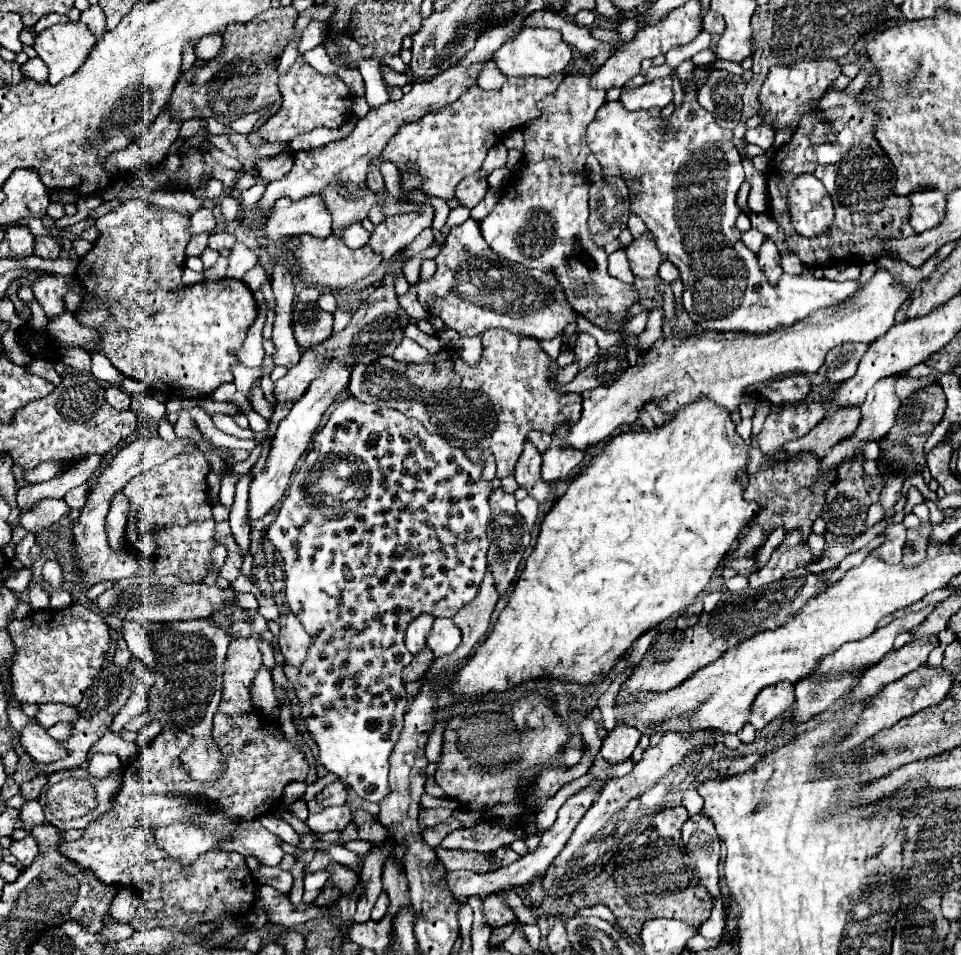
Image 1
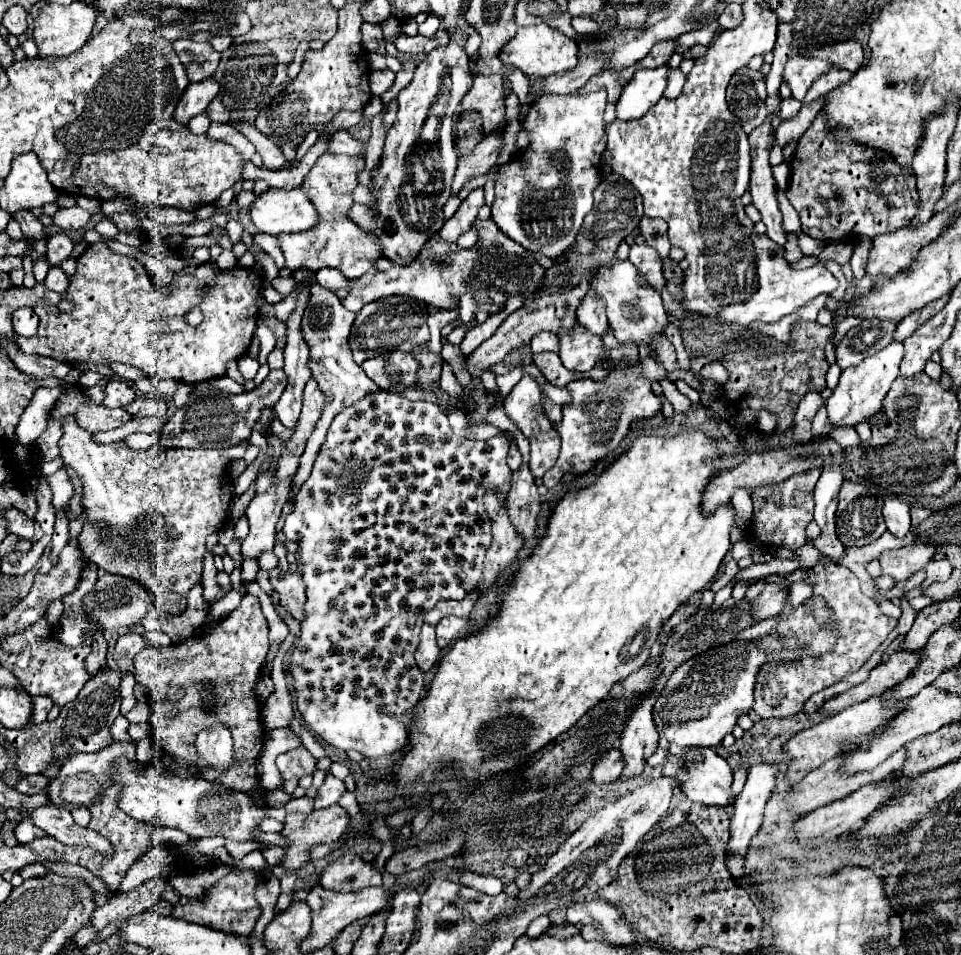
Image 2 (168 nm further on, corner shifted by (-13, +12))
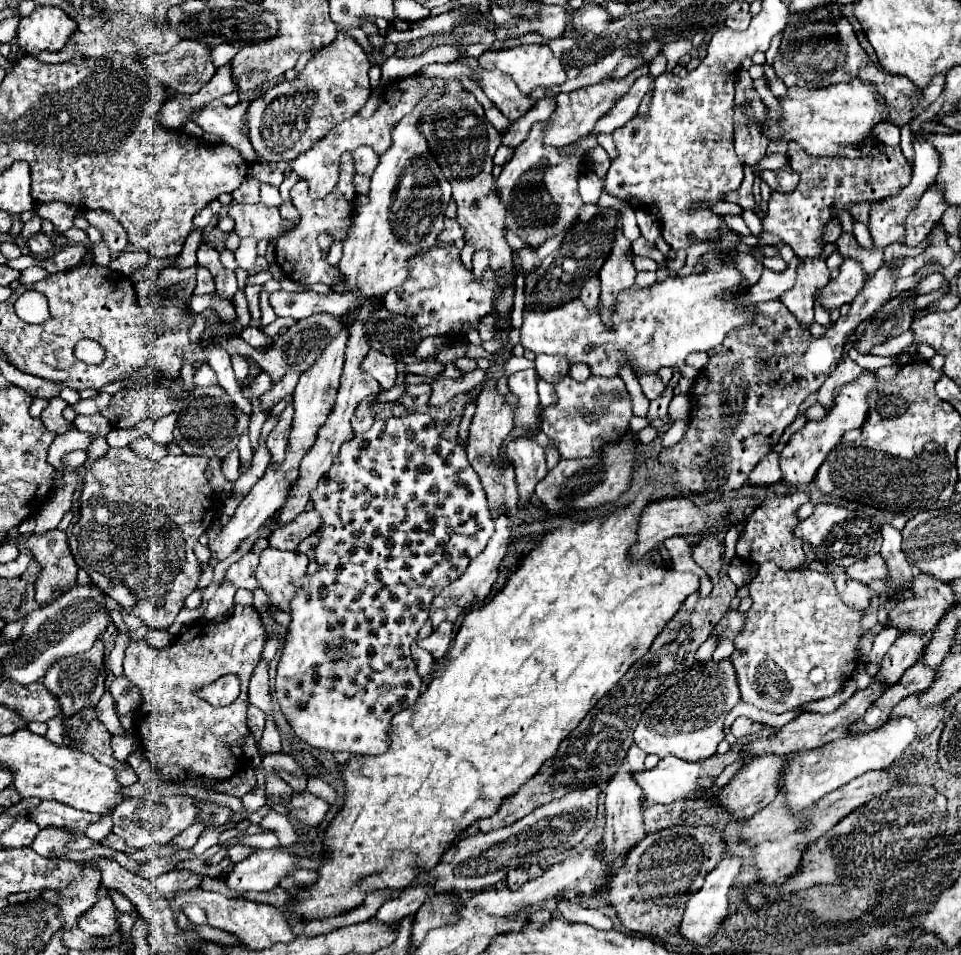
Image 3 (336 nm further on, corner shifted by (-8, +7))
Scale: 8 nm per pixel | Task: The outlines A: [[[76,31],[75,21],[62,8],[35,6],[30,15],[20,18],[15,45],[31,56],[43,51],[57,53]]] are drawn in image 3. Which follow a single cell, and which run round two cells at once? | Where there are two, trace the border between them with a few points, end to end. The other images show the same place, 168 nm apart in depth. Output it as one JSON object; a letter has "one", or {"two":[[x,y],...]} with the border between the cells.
{"A":"one"}

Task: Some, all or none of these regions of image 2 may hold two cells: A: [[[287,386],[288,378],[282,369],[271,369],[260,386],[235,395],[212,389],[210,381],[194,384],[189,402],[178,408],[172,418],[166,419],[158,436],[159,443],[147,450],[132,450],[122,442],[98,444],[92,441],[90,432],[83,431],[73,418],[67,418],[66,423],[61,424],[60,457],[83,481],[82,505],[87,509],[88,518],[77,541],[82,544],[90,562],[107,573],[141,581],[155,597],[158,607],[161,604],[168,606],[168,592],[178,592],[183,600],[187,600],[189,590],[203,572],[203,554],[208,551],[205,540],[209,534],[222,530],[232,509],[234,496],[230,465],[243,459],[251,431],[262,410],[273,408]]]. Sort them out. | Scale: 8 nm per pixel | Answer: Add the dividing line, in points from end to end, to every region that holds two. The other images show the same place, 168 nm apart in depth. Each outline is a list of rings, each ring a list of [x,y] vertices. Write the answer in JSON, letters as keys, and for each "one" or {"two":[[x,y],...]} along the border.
{"A":{"two":[[247,440],[219,447],[191,448],[165,447],[158,443]]}}

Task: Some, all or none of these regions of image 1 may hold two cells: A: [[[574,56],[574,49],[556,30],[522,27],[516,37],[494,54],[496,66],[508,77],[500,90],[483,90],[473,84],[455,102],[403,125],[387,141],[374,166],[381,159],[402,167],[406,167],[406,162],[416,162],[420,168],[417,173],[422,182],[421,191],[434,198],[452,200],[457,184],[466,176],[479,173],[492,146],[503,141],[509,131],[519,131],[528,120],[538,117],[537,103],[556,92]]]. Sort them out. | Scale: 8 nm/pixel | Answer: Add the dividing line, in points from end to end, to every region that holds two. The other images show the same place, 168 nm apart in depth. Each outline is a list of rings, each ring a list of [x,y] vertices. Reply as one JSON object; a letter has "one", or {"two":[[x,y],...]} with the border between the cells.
{"A":{"two":[[563,74],[557,72],[547,76],[527,75],[508,77]]}}

